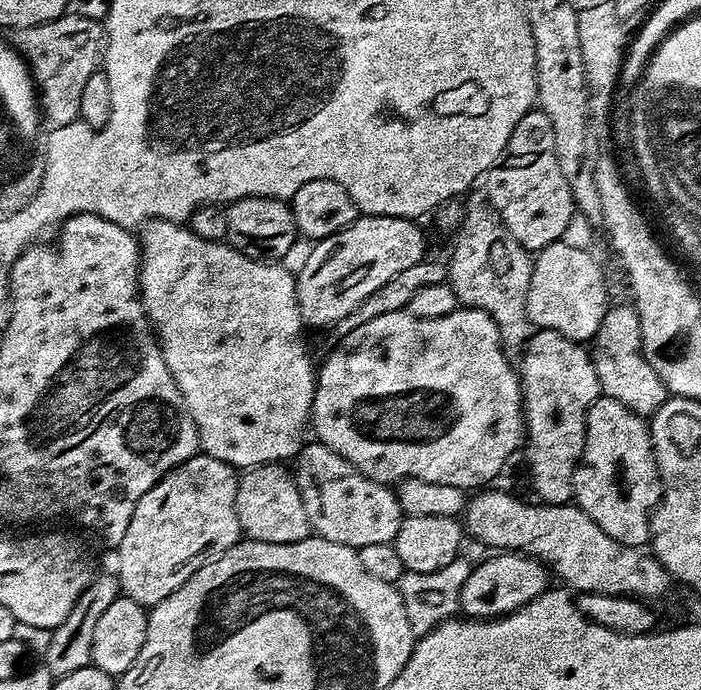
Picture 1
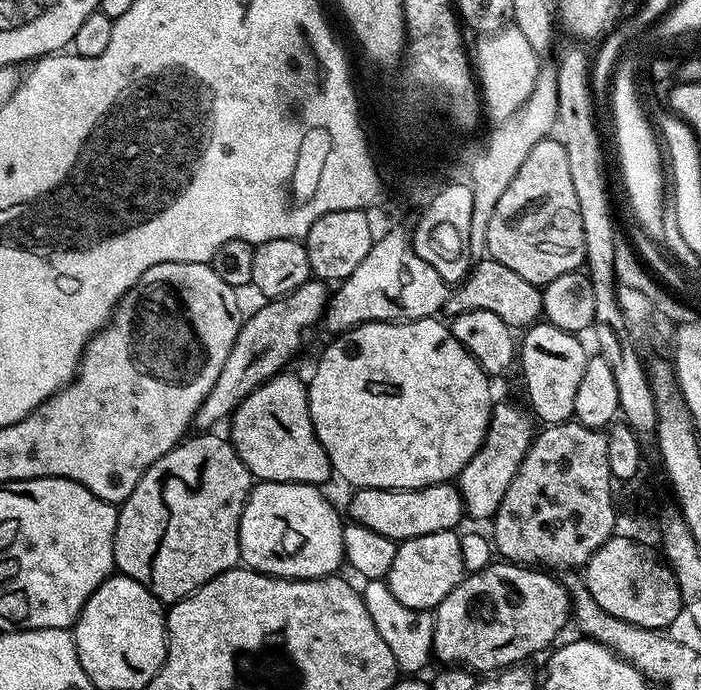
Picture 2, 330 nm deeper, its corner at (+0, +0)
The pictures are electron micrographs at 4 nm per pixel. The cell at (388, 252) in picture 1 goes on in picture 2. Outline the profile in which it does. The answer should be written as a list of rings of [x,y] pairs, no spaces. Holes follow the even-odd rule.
[[[313,278],[298,286],[298,290],[294,290],[289,296],[269,299],[253,316],[251,313],[238,330],[238,338],[234,338],[230,358],[226,358],[226,366],[222,366],[218,382],[214,382],[210,394],[198,410],[195,427],[212,430],[215,429],[212,428],[215,424],[220,424],[223,420],[225,423],[258,385],[266,383],[273,376],[281,375],[287,369],[284,367],[291,362],[292,355],[300,348],[300,332],[321,323],[329,299],[329,285]]]

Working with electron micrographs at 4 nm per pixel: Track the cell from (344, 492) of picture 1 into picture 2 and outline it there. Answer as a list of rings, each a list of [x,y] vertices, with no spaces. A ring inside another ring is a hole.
[[[455,483],[431,484],[425,488],[410,488],[407,490],[397,490],[395,488],[358,488],[351,493],[352,501],[348,504],[348,512],[351,523],[361,524],[369,530],[374,530],[377,534],[386,534],[386,538],[394,541],[409,540],[418,538],[426,534],[435,532],[451,532],[457,526],[460,519],[465,519],[466,513],[464,503],[460,497],[460,489]]]

